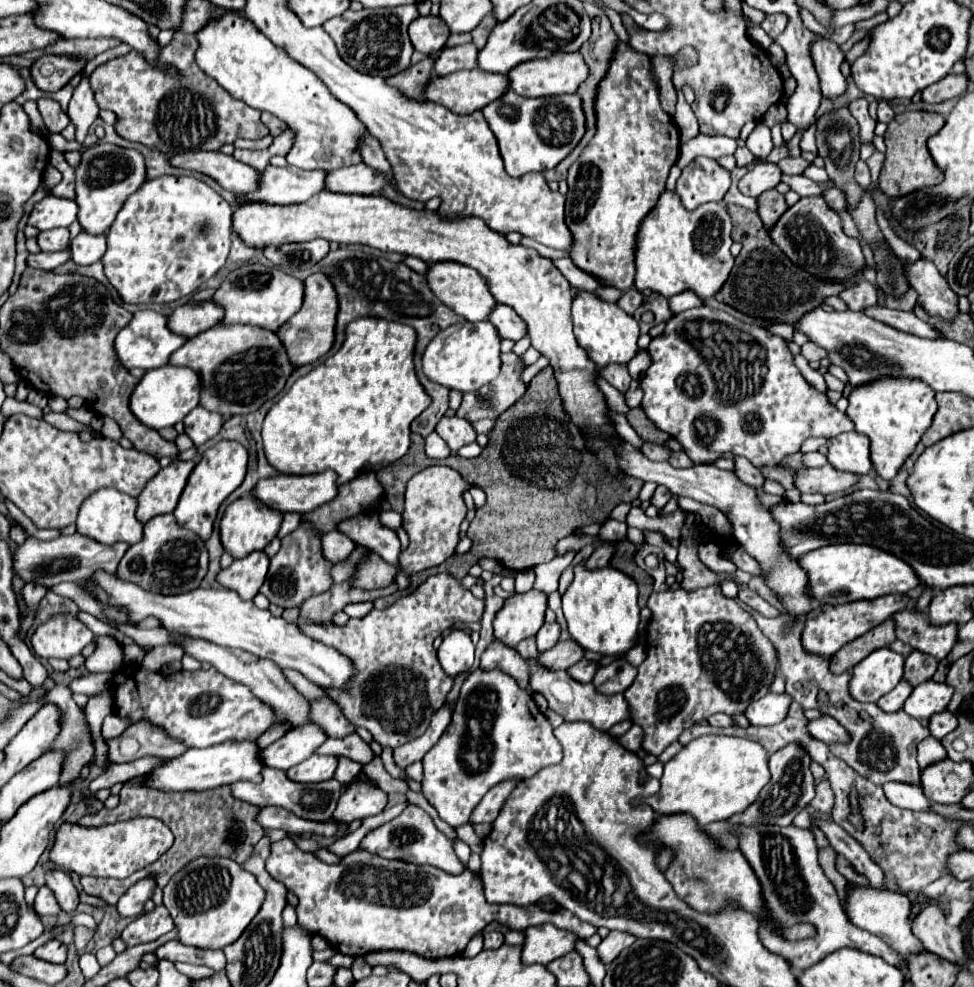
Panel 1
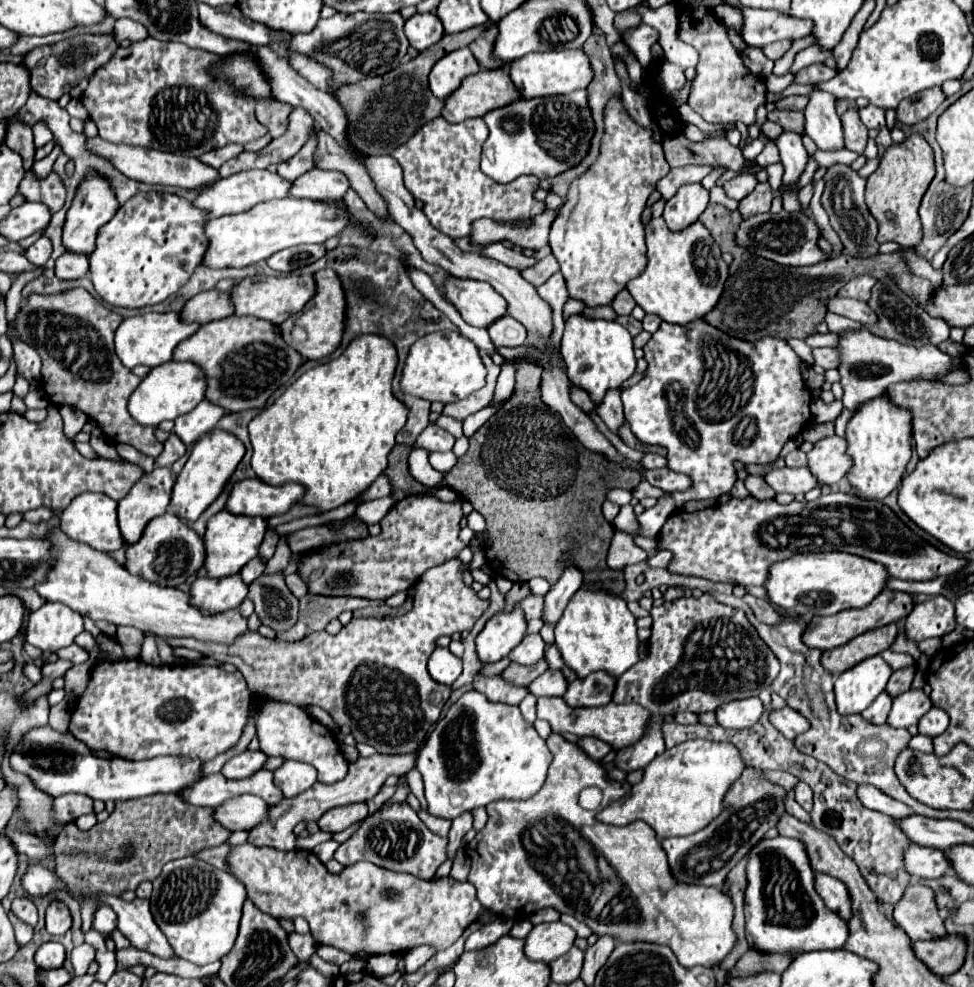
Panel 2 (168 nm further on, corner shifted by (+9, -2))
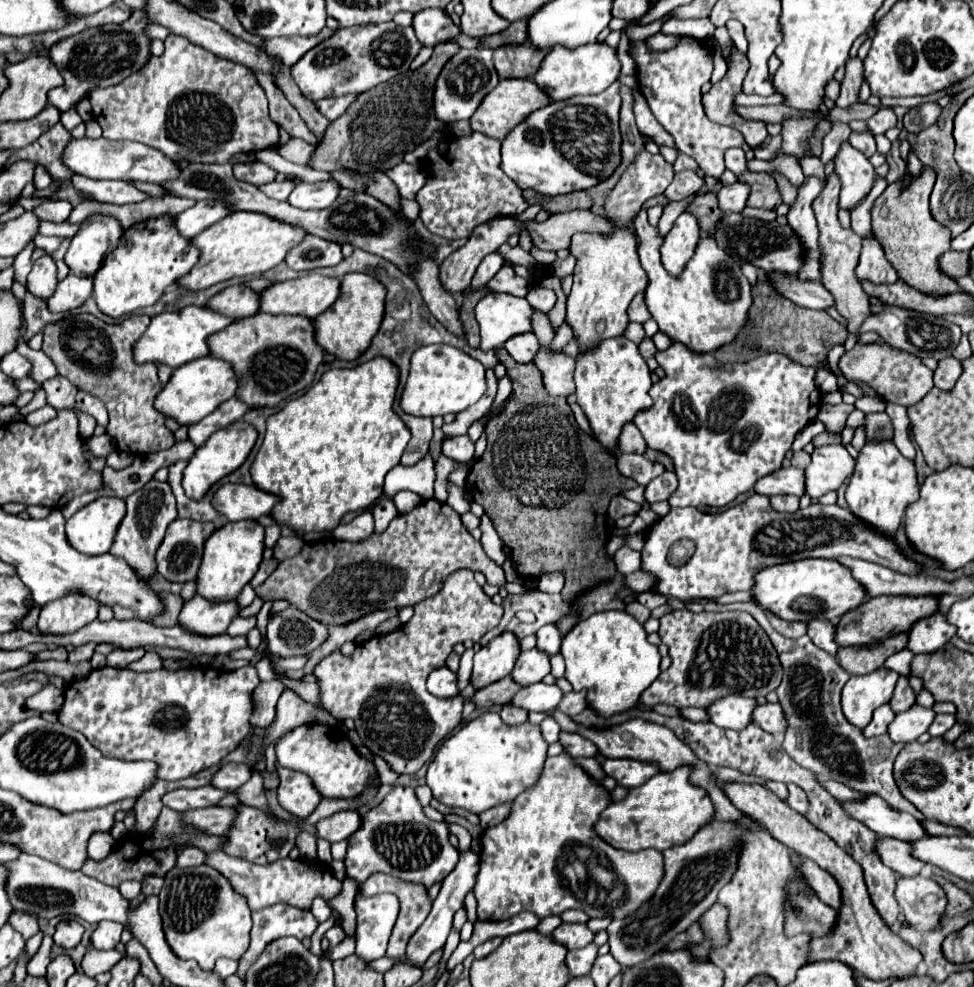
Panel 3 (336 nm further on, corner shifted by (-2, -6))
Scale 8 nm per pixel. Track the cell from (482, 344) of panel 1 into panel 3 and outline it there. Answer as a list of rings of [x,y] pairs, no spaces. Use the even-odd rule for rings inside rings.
[[[451,344],[423,346],[411,358],[411,372],[401,396],[401,408],[415,416],[457,414],[475,404],[487,392],[485,366]]]

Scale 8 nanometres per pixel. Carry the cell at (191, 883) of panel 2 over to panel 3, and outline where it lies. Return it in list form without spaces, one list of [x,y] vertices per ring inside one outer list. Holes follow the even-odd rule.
[[[211,866],[173,868],[159,892],[163,932],[171,950],[183,960],[195,960],[203,970],[213,970],[217,958],[239,960],[249,948],[251,910],[231,882]]]

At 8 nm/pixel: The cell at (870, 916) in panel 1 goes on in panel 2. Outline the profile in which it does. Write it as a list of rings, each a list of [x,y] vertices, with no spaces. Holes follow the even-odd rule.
[[[816,872],[816,874],[814,874],[814,888],[816,888],[816,892],[820,894],[820,898],[824,900],[824,904],[826,904],[830,910],[834,910],[840,918],[848,920],[848,918],[852,916],[850,896],[848,896],[846,886],[844,886],[840,880],[836,880],[836,878],[828,876],[828,874]]]

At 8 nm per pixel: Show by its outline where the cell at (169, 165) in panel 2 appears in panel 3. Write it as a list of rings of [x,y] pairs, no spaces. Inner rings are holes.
[[[87,136],[81,140],[71,140],[63,154],[63,162],[73,172],[83,174],[87,178],[95,178],[95,180],[125,180],[125,182],[139,180],[139,182],[151,182],[151,184],[165,184],[181,176],[181,166],[177,162],[163,156],[163,152],[151,146],[131,142],[131,140],[115,142],[105,138],[93,140]]]

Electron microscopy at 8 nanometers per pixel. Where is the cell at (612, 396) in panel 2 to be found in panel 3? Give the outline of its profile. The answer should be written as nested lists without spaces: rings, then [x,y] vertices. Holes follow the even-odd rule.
[[[627,422],[623,426],[623,432],[619,436],[619,448],[625,454],[643,454],[645,452],[647,444],[645,444],[641,432],[637,430],[637,426],[633,422]]]

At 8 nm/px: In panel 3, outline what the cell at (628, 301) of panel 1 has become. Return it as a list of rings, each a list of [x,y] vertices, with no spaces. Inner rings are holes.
[[[635,294],[635,298],[633,298],[627,312],[629,312],[629,320],[639,322],[639,324],[643,324],[643,322],[647,322],[651,318],[651,314],[647,312],[647,306],[643,302],[643,294]]]

